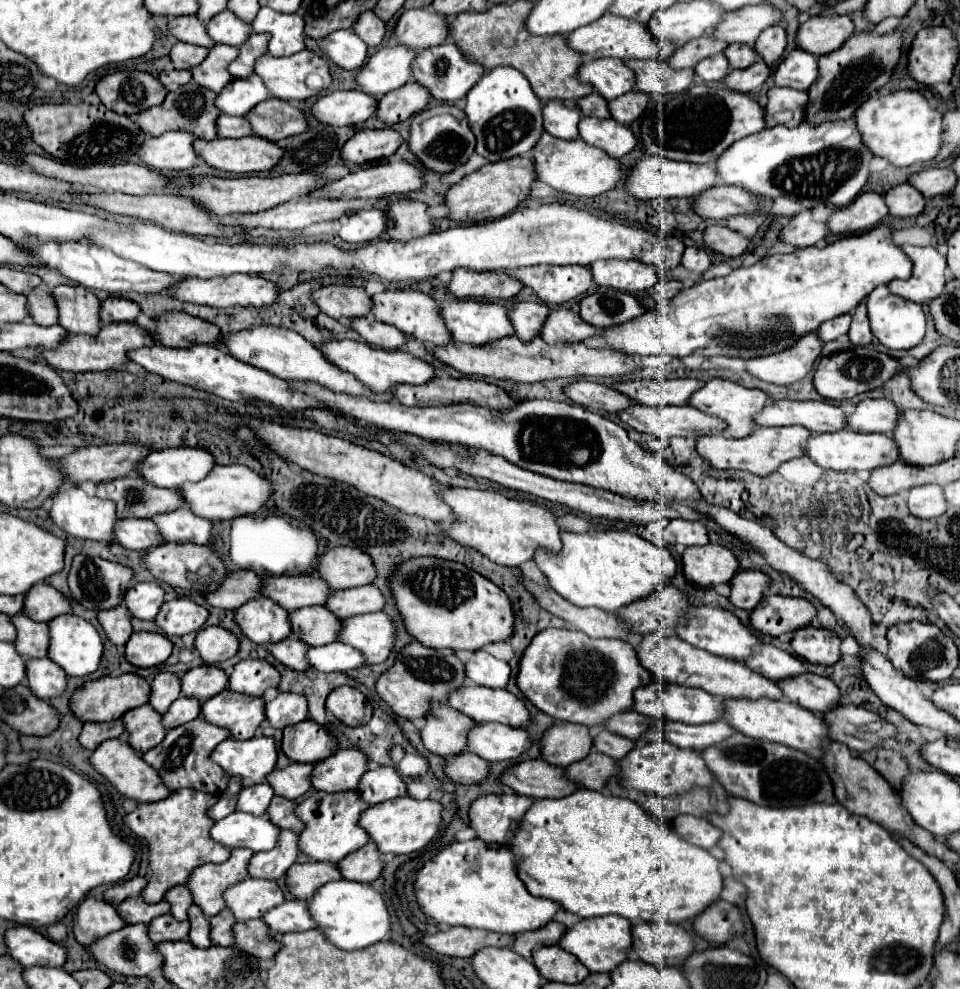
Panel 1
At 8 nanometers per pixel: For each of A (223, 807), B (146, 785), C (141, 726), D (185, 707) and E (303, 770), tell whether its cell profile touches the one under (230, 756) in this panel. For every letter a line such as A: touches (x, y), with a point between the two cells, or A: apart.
A: touches (239, 777)
B: apart
C: apart
D: apart
E: touches (269, 773)

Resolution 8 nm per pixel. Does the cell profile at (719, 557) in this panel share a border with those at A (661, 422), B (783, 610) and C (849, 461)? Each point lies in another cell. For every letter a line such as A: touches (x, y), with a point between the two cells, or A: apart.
A: apart
B: apart
C: apart

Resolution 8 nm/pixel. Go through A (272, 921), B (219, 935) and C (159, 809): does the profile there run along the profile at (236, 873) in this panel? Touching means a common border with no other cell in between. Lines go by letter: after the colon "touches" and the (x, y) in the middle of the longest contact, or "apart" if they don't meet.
A: apart
B: touches (216, 913)
C: touches (208, 863)

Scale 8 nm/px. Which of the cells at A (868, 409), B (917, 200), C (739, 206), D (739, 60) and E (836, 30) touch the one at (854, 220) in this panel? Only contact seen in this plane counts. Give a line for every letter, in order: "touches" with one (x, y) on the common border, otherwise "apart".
A: apart
B: touches (886, 205)
C: apart
D: apart
E: apart

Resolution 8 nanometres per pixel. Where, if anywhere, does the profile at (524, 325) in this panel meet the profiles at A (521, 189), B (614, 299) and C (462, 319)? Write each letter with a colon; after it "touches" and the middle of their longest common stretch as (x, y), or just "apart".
A: apart
B: apart
C: touches (511, 320)

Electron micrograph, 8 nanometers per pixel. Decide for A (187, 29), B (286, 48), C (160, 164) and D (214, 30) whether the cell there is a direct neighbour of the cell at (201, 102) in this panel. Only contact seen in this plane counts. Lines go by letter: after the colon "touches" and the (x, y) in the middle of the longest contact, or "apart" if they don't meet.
A: apart
B: apart
C: touches (174, 130)
D: apart

